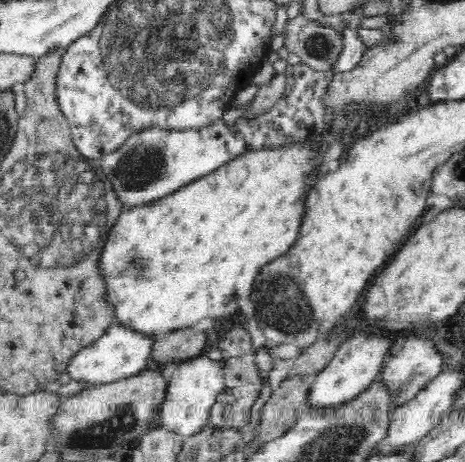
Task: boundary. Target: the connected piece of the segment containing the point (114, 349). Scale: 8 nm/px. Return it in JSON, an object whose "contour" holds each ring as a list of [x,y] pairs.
{"contour":[[[115,322],[100,340],[79,351],[71,360],[66,372],[73,380],[85,382],[88,386],[134,377],[147,370],[148,362],[153,357],[153,346],[157,341],[158,338]]]}

